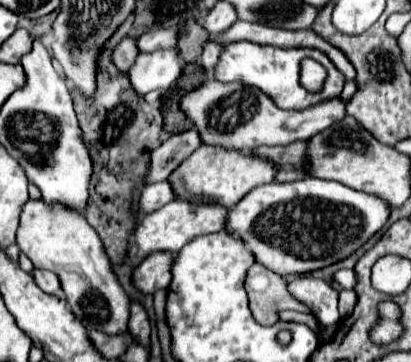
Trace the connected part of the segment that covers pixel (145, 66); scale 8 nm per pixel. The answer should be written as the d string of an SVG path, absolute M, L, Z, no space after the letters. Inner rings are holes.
M157 50L155 54L139 54L133 70L129 68L127 78L135 94L145 96L151 90L171 90L181 76L185 62L179 58L177 50Z

